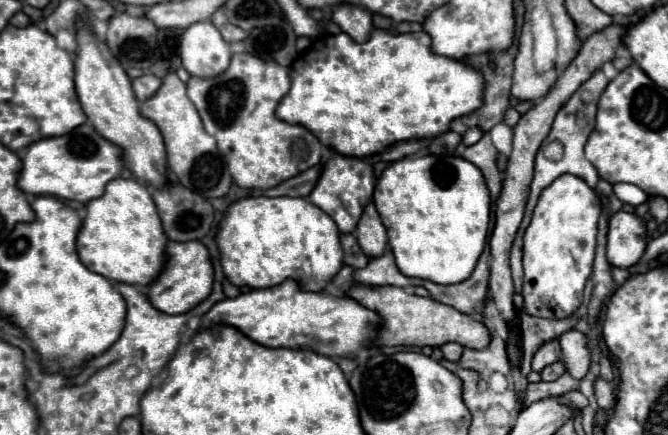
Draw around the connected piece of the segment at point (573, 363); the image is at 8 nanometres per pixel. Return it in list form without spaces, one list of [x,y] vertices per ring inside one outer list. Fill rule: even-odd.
[[[568,330],[558,338],[558,342],[562,348],[562,362],[566,372],[576,380],[584,378],[590,368],[588,338],[578,330]]]

